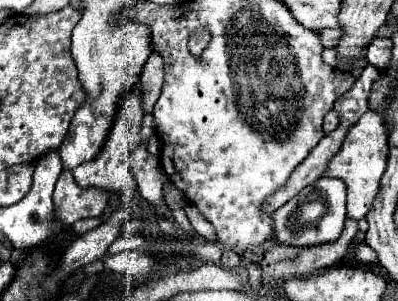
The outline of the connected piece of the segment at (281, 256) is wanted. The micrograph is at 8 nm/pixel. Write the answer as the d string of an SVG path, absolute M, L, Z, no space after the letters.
M347 218L345 222L345 230L341 234L341 238L337 238L335 242L325 242L325 244L315 244L315 246L287 246L287 244L271 244L261 260L261 268L269 278L289 278L289 276L301 276L301 274L313 274L313 272L321 272L325 268L331 268L335 264L339 264L345 256L347 256L347 246L351 246L351 242L355 240L359 232L357 220Z

